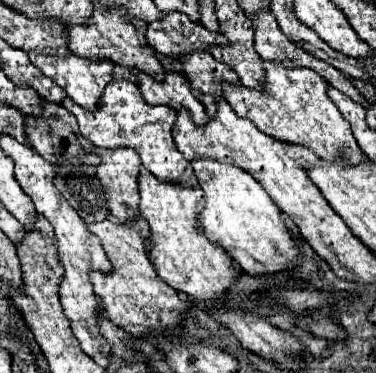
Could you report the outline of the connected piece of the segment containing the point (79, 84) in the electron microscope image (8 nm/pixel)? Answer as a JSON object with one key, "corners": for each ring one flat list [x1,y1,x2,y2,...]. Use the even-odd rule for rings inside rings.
{"corners":[[29,53,29,59,35,67,39,67,43,71,43,75,55,79,55,83,61,85,75,103,79,103,81,107,87,107,87,109,95,107,95,103,99,103,99,95,103,93,103,87,113,77,113,63,109,59,85,59,85,57,79,57,73,53,67,53,65,57]]}

